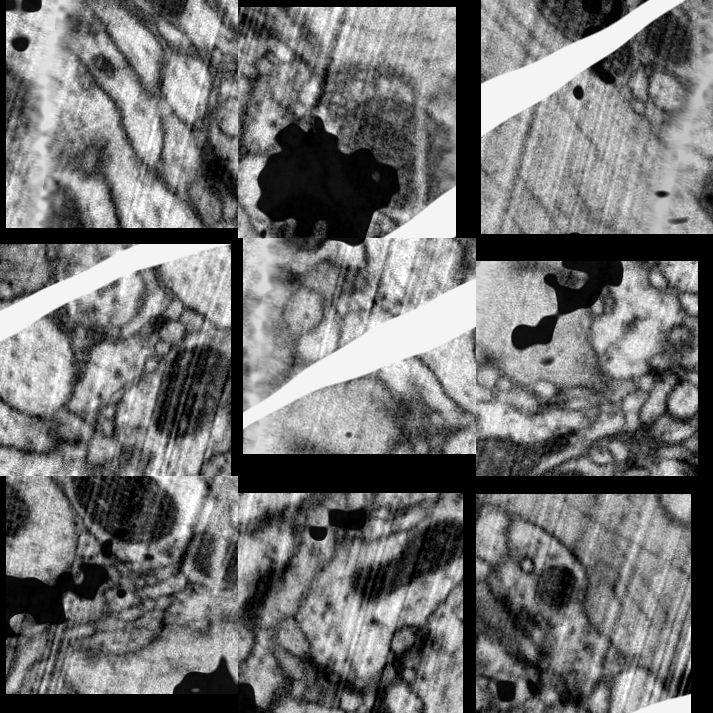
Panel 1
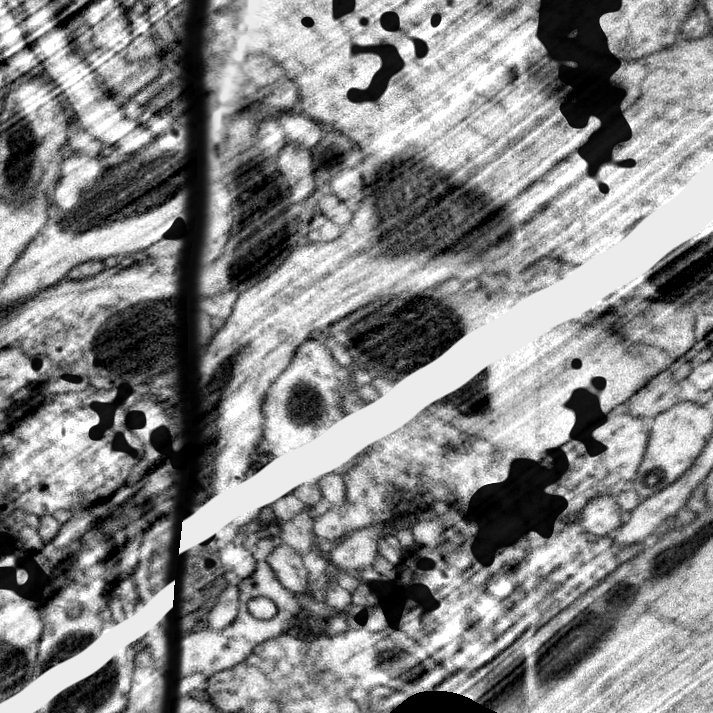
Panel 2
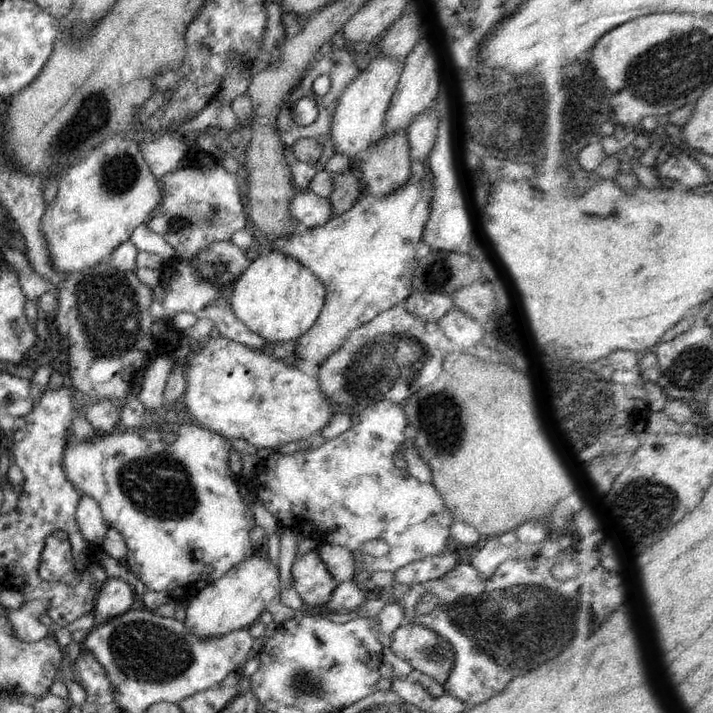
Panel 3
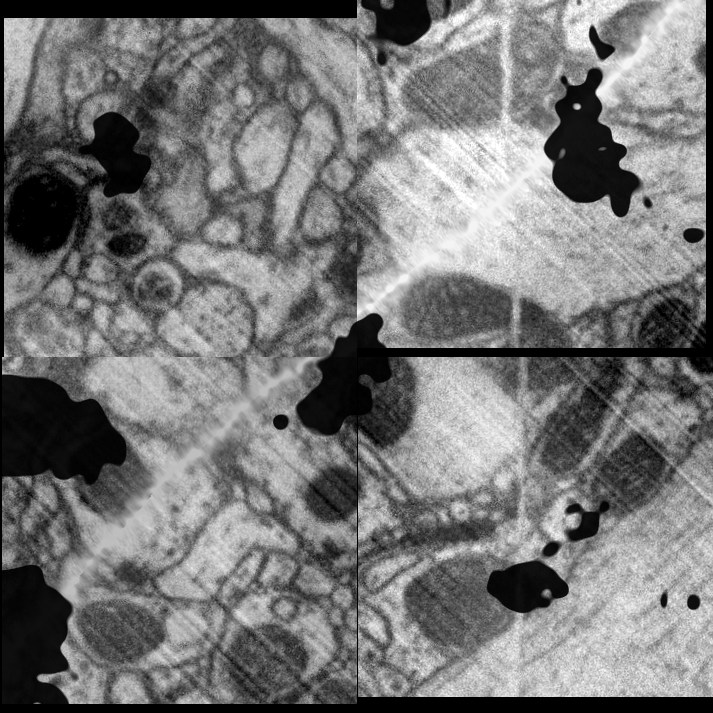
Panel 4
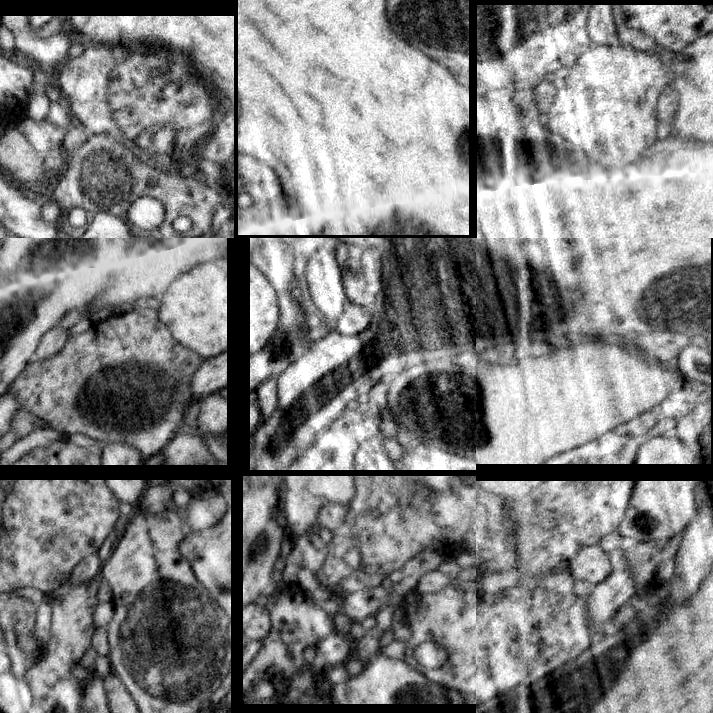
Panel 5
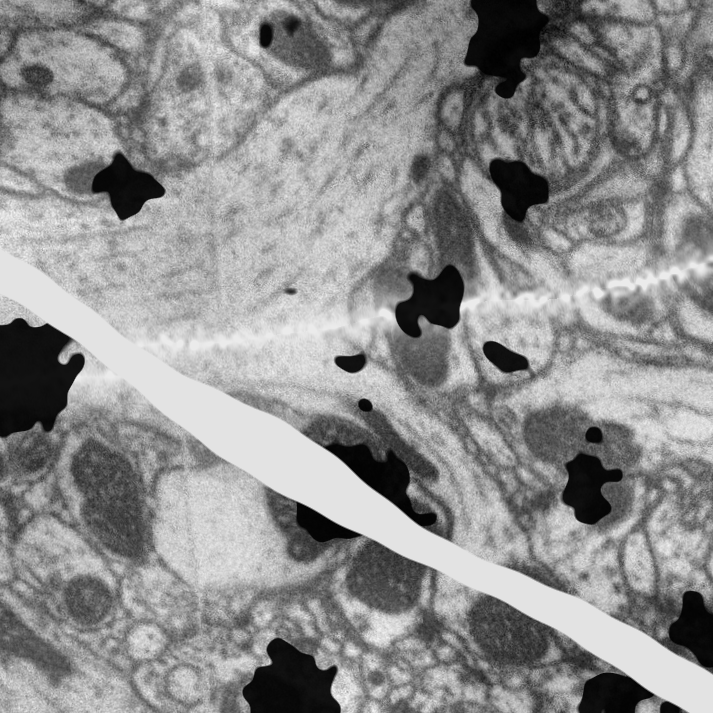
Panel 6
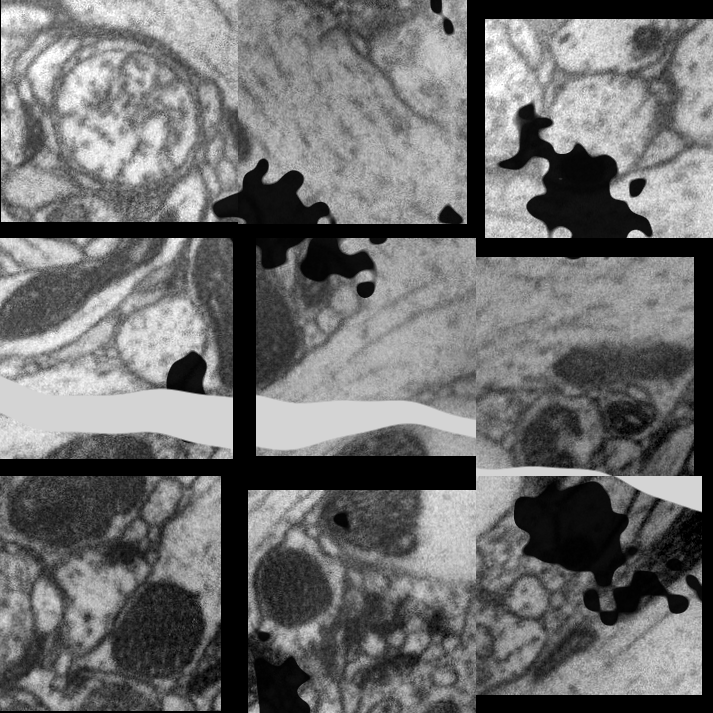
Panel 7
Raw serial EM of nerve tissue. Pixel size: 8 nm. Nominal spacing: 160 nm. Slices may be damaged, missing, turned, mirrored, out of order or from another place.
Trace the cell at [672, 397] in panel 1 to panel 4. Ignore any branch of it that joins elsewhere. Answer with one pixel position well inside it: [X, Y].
[278, 570]

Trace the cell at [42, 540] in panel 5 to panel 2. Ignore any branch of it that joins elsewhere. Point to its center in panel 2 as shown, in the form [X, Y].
[67, 448]

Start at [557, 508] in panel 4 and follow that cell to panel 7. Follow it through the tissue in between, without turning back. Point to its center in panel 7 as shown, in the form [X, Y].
[530, 598]

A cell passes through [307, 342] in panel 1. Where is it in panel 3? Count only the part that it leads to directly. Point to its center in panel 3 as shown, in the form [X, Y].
[461, 330]

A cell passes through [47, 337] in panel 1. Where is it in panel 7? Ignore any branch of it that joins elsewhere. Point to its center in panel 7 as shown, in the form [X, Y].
[161, 343]

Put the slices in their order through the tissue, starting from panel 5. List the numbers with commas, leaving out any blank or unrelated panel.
5, 2, 7, 6, 4, 3, 1

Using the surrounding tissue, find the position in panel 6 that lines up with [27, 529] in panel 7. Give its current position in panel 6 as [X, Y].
[641, 470]

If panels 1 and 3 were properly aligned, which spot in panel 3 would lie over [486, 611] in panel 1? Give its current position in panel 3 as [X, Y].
[295, 81]

